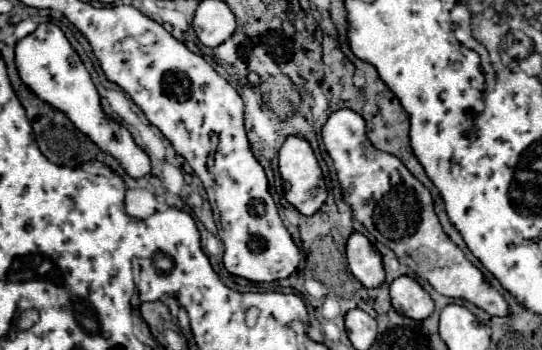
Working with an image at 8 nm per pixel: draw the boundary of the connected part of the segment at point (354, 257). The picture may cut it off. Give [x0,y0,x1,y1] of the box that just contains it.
[346,231,384,287]

